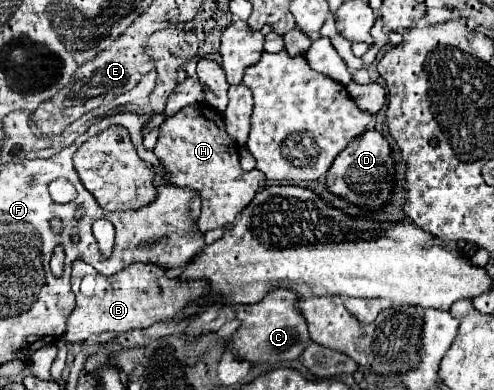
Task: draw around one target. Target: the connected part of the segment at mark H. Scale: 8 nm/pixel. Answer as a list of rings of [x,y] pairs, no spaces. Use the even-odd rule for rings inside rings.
[[[188,105],[176,115],[168,117],[160,125],[160,139],[154,147],[160,167],[166,173],[166,181],[176,187],[188,187],[198,191],[202,201],[202,213],[198,217],[198,229],[208,233],[216,227],[232,225],[236,215],[254,199],[256,191],[264,185],[262,171],[242,171],[240,149],[226,133],[222,113],[210,105]]]

